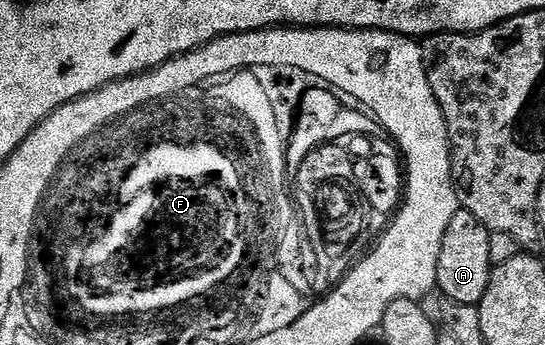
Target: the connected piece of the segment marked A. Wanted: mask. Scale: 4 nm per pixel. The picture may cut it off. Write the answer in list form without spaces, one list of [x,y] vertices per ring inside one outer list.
[[[459,208],[458,213],[452,215],[452,223],[448,223],[448,231],[444,231],[444,239],[440,243],[438,284],[436,286],[437,292],[439,294],[442,292],[447,297],[445,299],[447,302],[456,305],[477,306],[484,299],[484,291],[488,291],[488,283],[492,272],[488,248],[490,235],[491,232],[484,227],[484,223],[480,223],[480,219],[476,219],[476,215],[472,215],[467,209]]]

